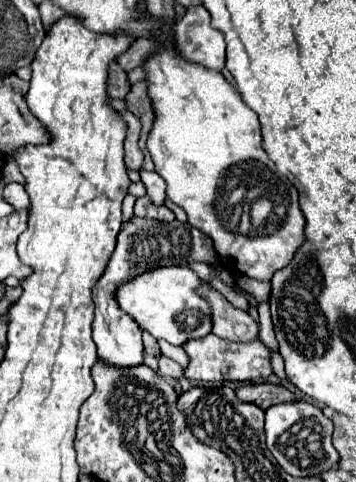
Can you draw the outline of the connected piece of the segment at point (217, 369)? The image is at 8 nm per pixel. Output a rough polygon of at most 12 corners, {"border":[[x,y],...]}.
{"border":[[189,340],[189,380],[255,382],[273,374],[261,340]]}

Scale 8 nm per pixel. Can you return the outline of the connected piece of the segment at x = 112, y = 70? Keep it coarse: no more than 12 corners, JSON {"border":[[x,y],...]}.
{"border":[[109,64],[107,94],[125,98],[129,92],[127,74]]}

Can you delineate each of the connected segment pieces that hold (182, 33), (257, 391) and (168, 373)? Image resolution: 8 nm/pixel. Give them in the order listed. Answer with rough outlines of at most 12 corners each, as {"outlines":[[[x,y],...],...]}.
{"outlines":[[[203,6],[175,24],[177,50],[211,70],[225,68],[225,38]],[[245,384],[237,398],[259,406],[293,402],[295,394],[275,384]],[[159,356],[159,372],[175,382],[183,378],[183,368],[167,356]]]}

